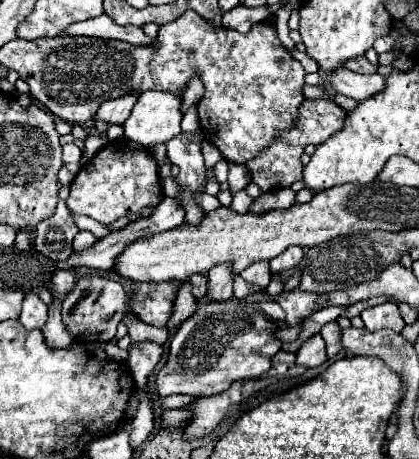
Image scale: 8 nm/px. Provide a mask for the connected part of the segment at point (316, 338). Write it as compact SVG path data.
M319 333L307 339L297 351L297 365L303 365L303 367L319 367L325 359L327 359L325 341Z

